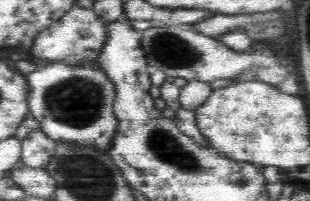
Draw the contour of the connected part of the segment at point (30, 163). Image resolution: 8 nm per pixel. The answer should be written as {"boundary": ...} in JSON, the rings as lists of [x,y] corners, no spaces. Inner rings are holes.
{"boundary":[[[33,130],[22,140],[22,161],[30,168],[45,167],[55,154],[58,141],[41,130]]]}

